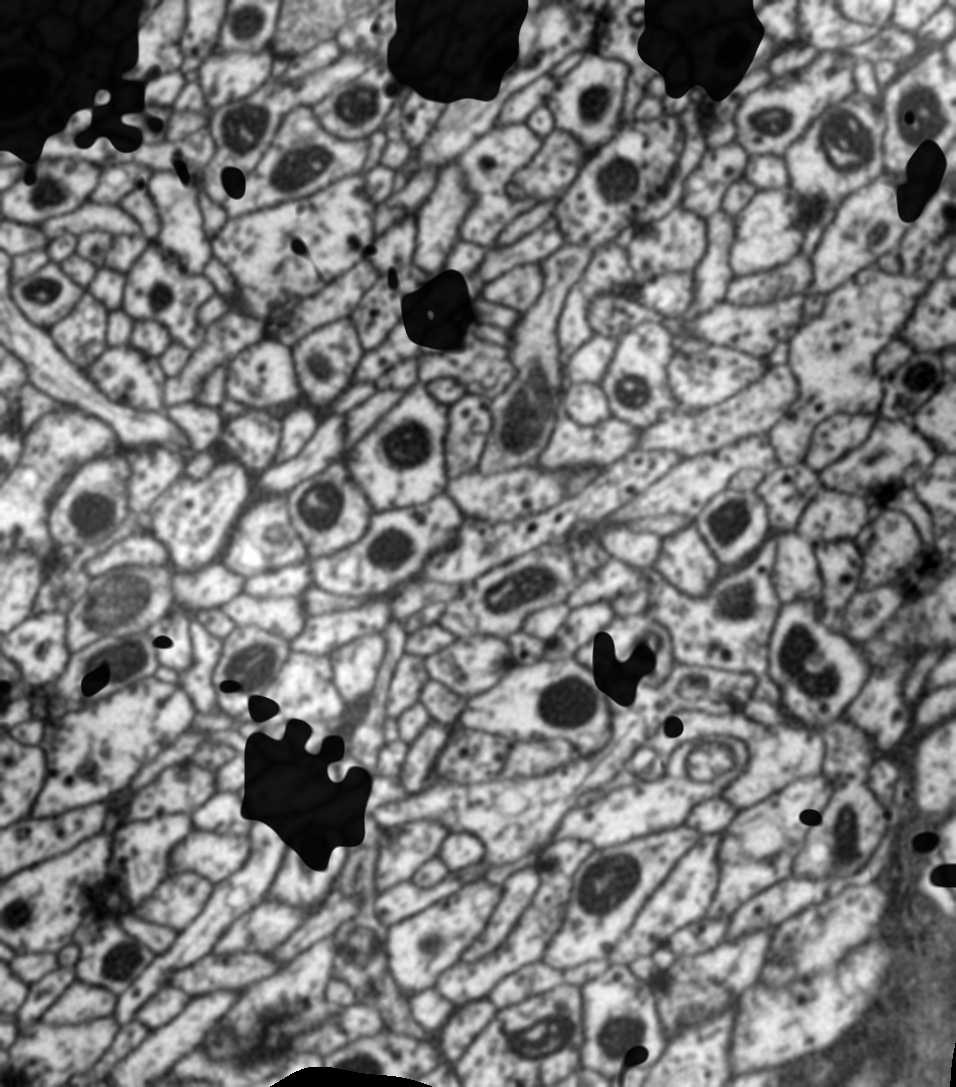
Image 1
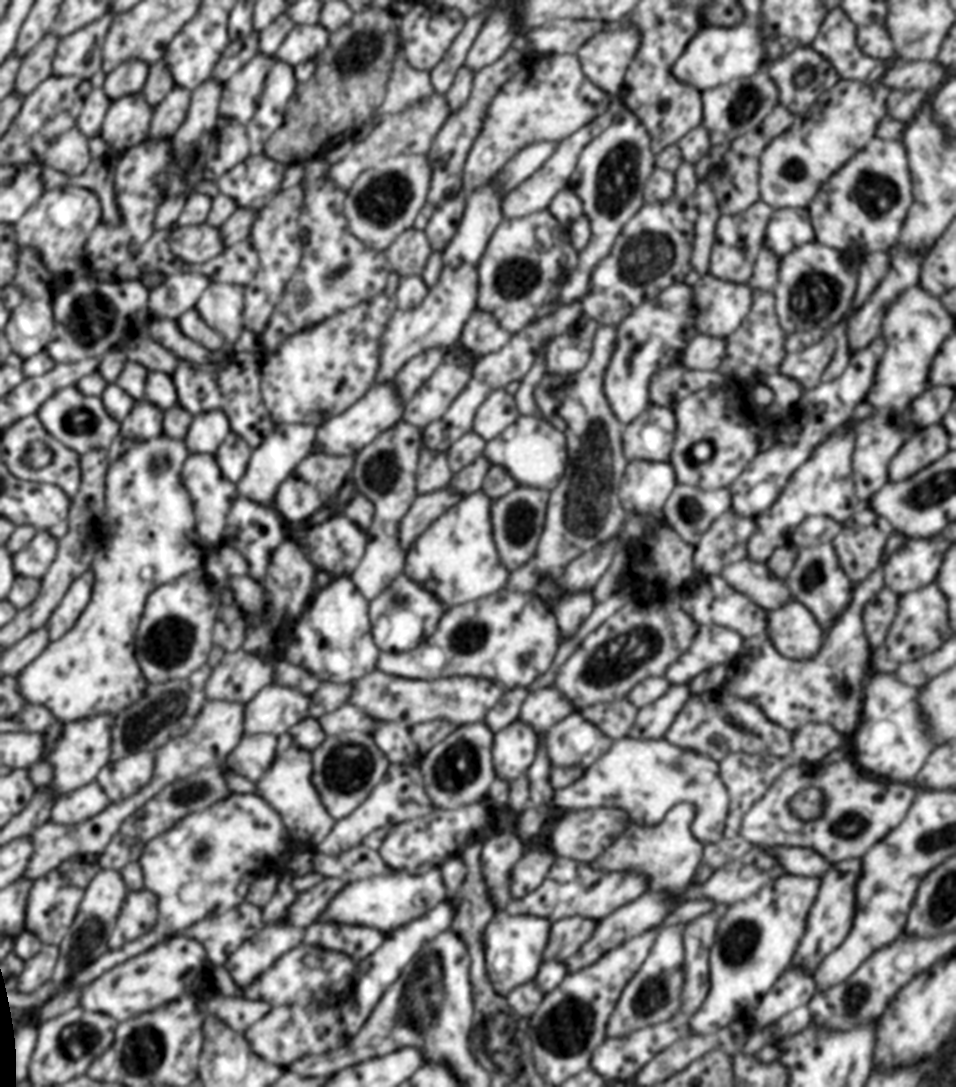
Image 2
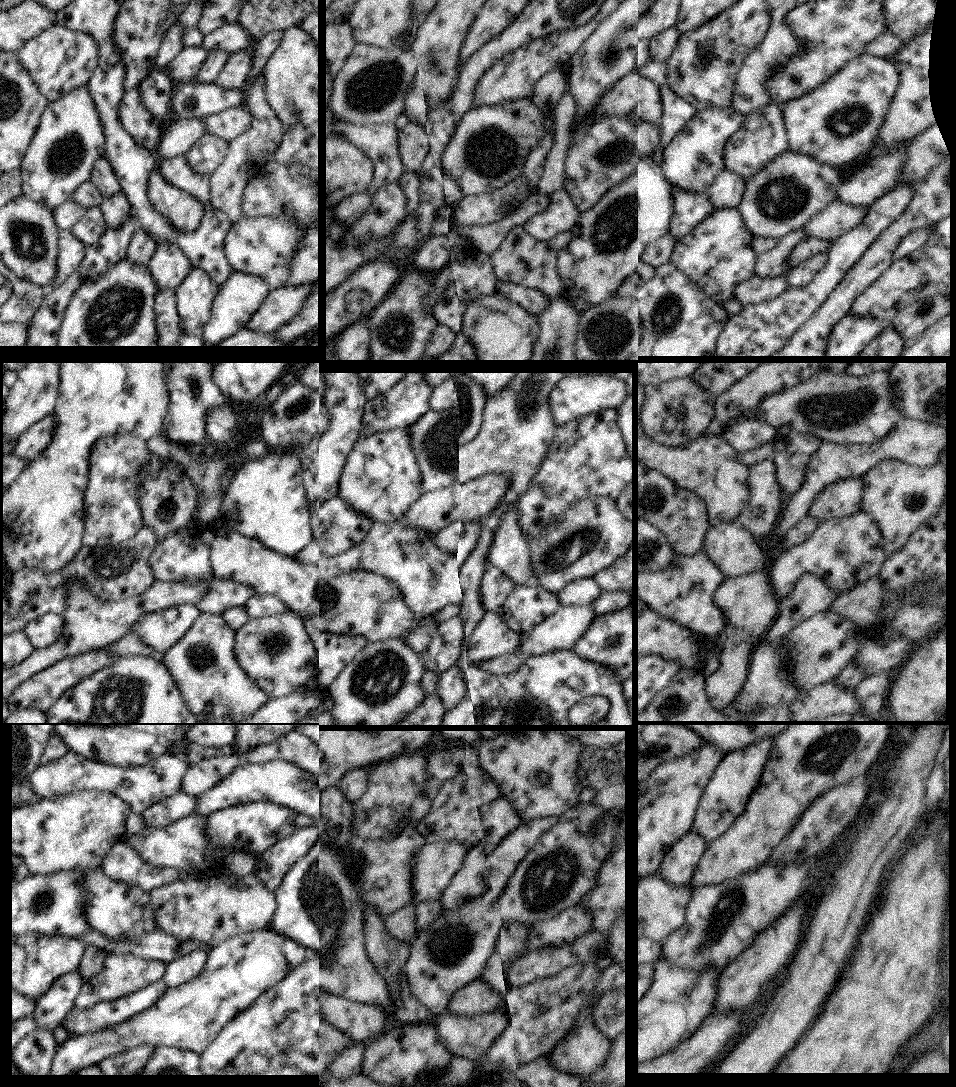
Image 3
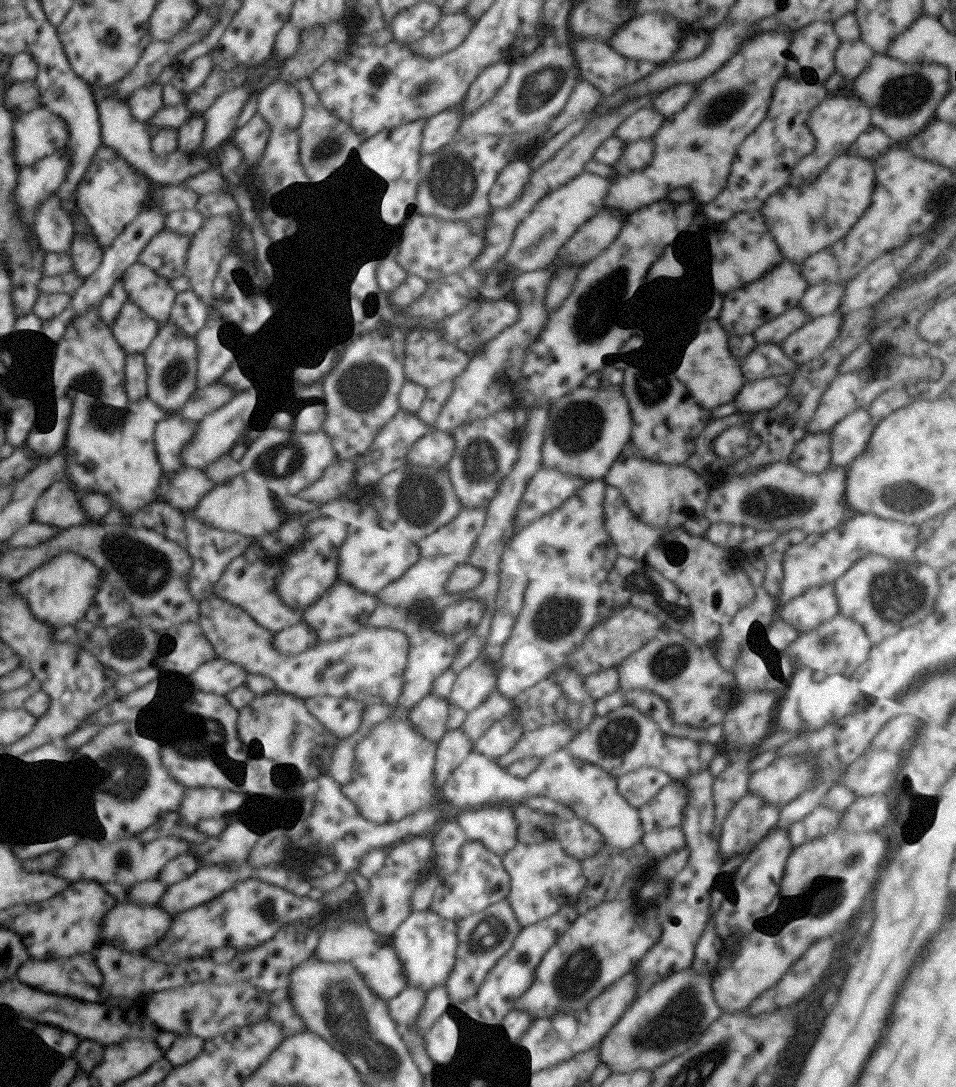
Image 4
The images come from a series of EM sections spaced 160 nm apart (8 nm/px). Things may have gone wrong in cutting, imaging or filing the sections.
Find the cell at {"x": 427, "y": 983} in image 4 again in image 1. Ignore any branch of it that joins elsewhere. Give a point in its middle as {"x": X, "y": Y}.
{"x": 461, "y": 850}

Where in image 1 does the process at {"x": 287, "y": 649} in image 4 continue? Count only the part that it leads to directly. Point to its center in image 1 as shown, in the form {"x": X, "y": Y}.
{"x": 393, "y": 551}

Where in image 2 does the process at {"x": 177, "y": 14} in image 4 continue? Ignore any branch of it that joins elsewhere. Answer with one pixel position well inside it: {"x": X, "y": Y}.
{"x": 170, "y": 114}

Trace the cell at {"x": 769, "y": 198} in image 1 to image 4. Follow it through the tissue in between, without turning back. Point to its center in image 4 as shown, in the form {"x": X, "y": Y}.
{"x": 743, "y": 311}

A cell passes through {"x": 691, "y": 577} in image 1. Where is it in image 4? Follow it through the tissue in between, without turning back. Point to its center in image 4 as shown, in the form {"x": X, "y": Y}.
{"x": 758, "y": 669}

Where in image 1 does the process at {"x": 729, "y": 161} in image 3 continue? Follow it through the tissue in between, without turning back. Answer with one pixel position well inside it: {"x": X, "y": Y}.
{"x": 767, "y": 173}

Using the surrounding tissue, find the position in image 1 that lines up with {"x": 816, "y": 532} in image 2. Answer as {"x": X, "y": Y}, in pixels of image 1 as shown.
{"x": 744, "y": 486}

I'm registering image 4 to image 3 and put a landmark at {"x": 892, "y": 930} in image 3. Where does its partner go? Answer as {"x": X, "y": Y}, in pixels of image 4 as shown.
{"x": 908, "y": 1044}

